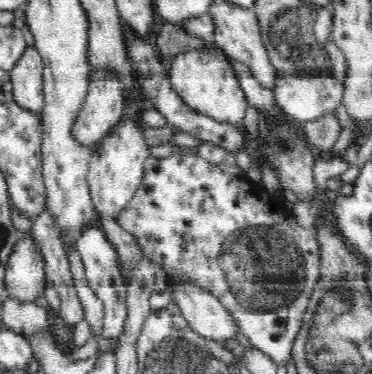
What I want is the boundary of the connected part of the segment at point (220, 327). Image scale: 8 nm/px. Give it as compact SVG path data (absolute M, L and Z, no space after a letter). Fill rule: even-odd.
M175 285L173 303L181 309L181 315L202 338L221 344L226 339L237 339L238 327L231 314L217 298L196 285Z

